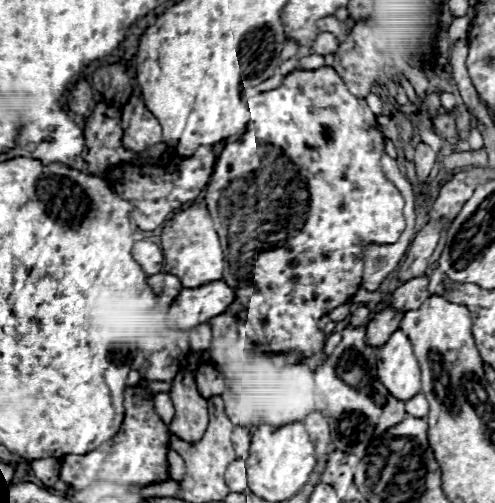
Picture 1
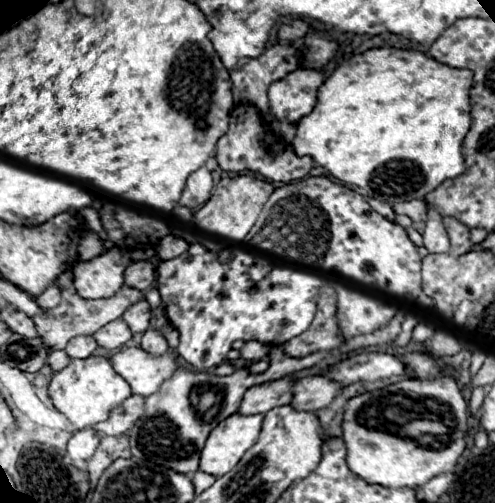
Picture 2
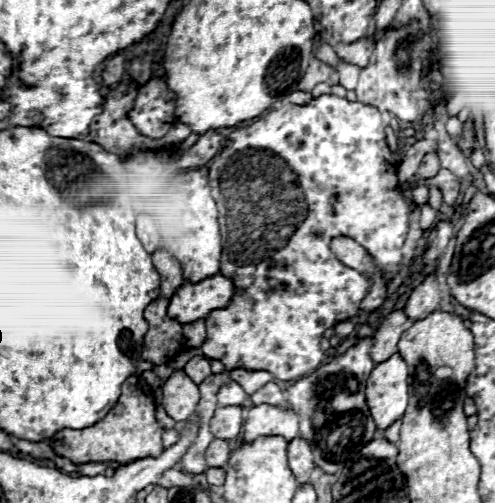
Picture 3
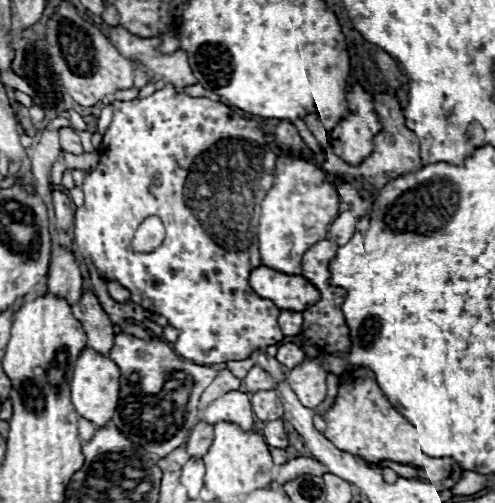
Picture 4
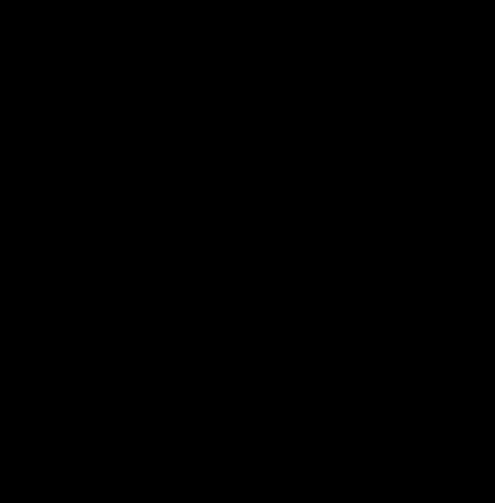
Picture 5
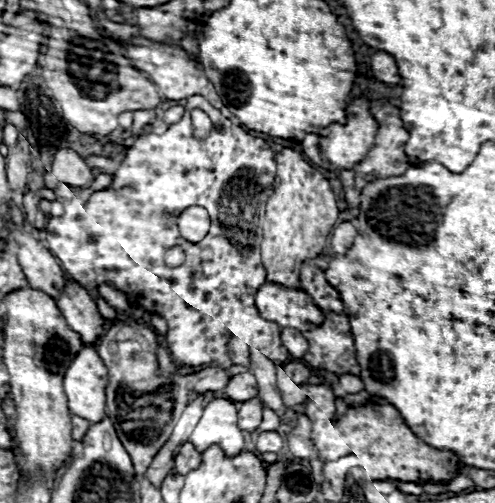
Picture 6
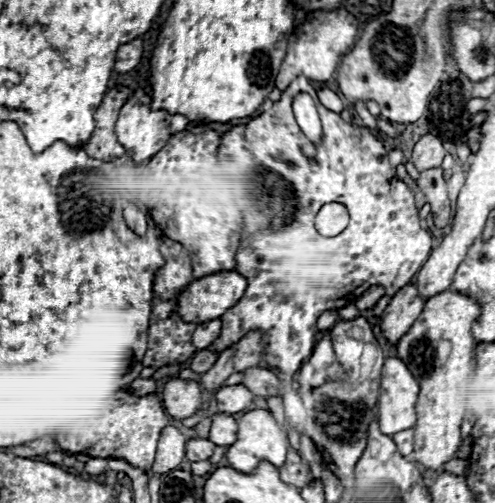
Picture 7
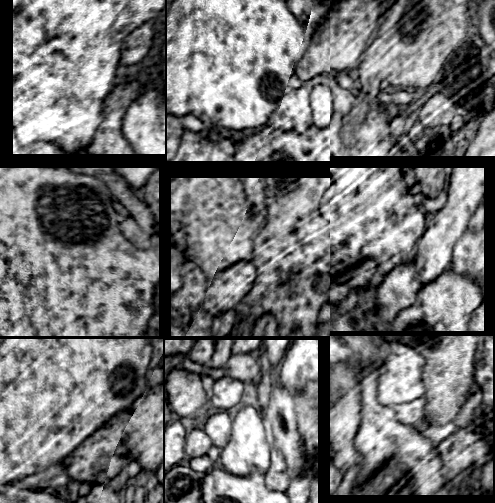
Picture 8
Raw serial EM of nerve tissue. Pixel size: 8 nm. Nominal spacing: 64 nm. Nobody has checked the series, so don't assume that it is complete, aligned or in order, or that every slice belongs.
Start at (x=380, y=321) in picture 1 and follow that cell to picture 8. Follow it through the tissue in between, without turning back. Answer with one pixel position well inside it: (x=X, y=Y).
(x=400, y=290)

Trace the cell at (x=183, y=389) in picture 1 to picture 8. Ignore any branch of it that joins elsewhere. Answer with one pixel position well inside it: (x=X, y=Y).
(x=187, y=394)

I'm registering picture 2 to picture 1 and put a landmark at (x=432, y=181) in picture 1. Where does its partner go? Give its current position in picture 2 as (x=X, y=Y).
(x=421, y=333)

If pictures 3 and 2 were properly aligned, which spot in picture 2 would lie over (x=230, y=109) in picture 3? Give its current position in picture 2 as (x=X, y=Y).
(x=333, y=159)

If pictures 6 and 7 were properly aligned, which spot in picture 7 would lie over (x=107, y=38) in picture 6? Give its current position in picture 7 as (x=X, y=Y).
(x=375, y=20)

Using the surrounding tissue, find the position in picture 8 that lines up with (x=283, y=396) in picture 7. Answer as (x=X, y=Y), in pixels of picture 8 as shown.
(x=269, y=391)

